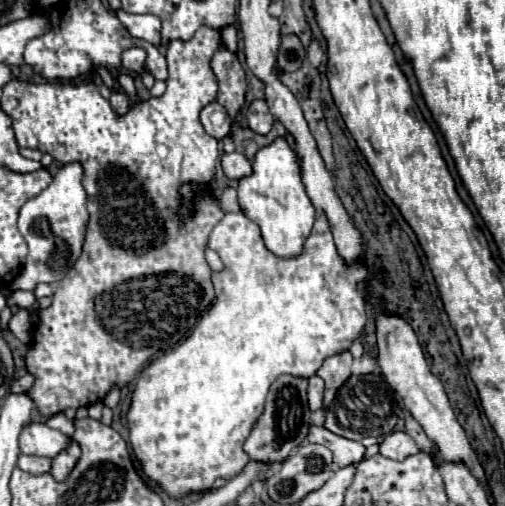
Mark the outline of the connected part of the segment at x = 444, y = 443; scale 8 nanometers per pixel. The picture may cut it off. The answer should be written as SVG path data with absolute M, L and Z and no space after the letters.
M379 308L375 326L377 326L377 330L375 330L377 332L377 362L381 366L385 380L389 382L389 386L403 398L405 408L413 414L413 418L423 426L425 434L431 438L431 442L439 448L441 458L451 460L451 462L459 462L459 460L465 462L473 470L473 474L481 480L481 484L485 484L483 468L481 468L475 452L471 450L463 428L457 422L457 418L449 406L443 384L439 382L437 376L431 374L413 328L399 314L389 314L385 308Z

